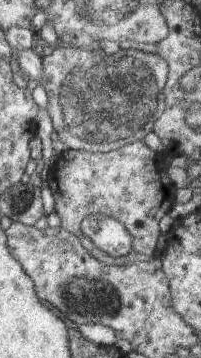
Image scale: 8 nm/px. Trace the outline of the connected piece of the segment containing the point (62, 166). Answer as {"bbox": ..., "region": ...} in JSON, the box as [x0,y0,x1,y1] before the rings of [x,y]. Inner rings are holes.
{"bbox":[49,141,177,266],"region":[[[143,141],[114,149],[108,154],[68,148],[57,157],[54,179],[49,183],[61,227],[76,235],[86,251],[102,263],[128,266],[140,261],[151,261],[162,235],[160,221],[174,205],[177,190],[168,177],[164,159],[164,155],[151,151]],[[92,215],[110,215],[124,223],[133,236],[132,252],[121,258],[112,258],[85,237],[82,234],[82,223]]]}

